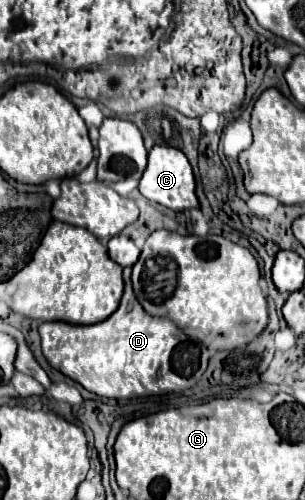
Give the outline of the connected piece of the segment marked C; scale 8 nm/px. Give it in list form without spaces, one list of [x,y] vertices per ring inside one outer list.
[[[154,146],[152,150],[148,150],[148,166],[140,178],[138,188],[140,188],[144,198],[148,198],[150,202],[158,202],[158,204],[162,204],[174,212],[198,208],[198,198],[194,192],[194,188],[196,188],[194,174],[192,174],[188,158],[178,148]]]

